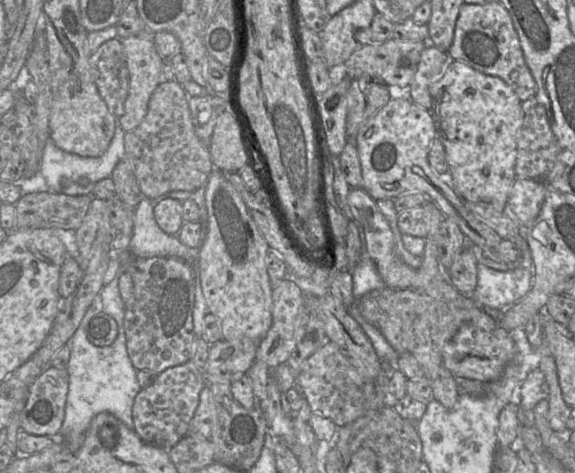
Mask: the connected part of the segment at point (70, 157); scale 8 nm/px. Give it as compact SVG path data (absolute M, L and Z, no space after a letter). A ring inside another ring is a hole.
M117 125L109 148L98 157L82 157L66 152L57 147L53 140L49 138L44 146L39 167L39 172L44 177L48 189L52 192L67 195L79 196L92 194L95 184L104 178L111 177L115 166L126 154L124 148L125 133L126 132ZM82 177L88 179L88 185L82 186L78 183L79 179Z

